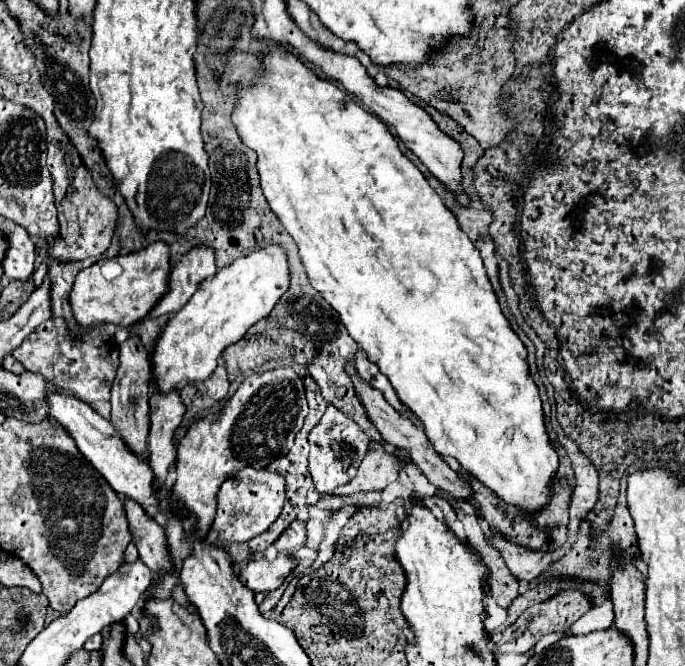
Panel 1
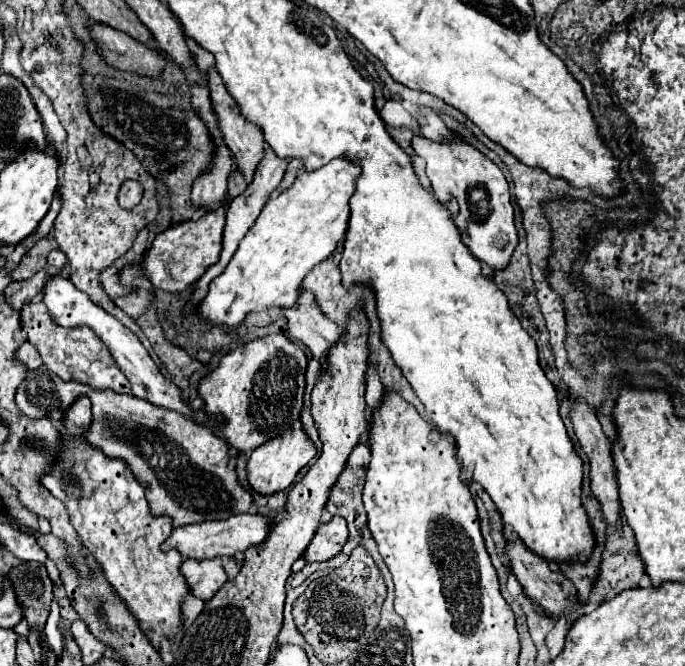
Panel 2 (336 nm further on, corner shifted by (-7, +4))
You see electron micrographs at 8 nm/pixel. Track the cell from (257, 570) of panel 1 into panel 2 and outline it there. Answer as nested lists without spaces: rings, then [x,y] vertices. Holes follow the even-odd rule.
[[[332,517],[330,521],[320,523],[314,539],[310,541],[310,547],[304,551],[302,557],[306,559],[306,563],[328,561],[342,551],[346,539],[348,539],[346,521],[342,517]]]

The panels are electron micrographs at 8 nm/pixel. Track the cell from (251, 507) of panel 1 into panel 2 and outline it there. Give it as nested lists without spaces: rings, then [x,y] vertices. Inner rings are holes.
[[[302,429],[286,431],[282,433],[282,439],[276,437],[252,451],[248,465],[246,465],[246,481],[260,495],[274,495],[278,491],[288,489],[294,483],[298,471],[306,467],[314,455],[316,455],[316,447]]]

